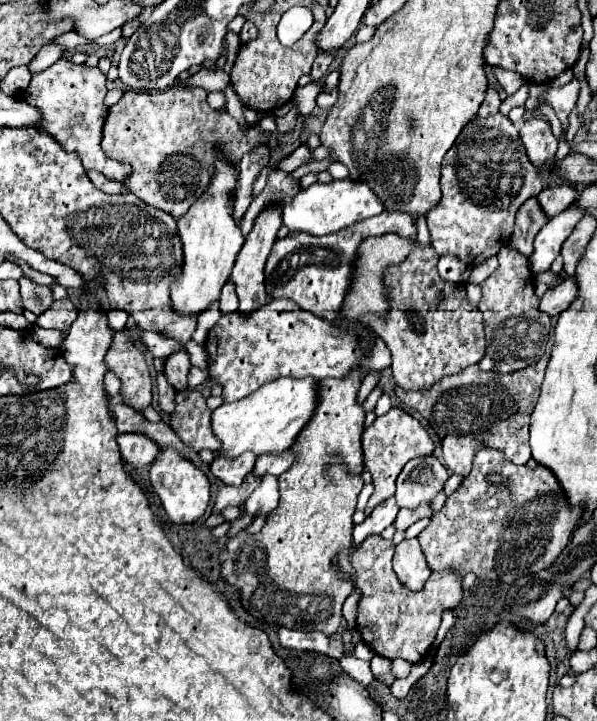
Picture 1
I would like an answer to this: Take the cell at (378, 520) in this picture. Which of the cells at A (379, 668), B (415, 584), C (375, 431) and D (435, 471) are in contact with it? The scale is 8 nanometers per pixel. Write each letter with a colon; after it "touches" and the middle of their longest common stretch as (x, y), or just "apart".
A: apart
B: apart
C: touches (379, 504)
D: touches (396, 503)

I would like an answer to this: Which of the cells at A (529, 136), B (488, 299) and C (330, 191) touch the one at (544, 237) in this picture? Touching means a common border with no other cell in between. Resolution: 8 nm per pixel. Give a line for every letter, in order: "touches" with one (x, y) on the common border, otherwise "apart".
A: apart
B: touches (529, 267)
C: apart

